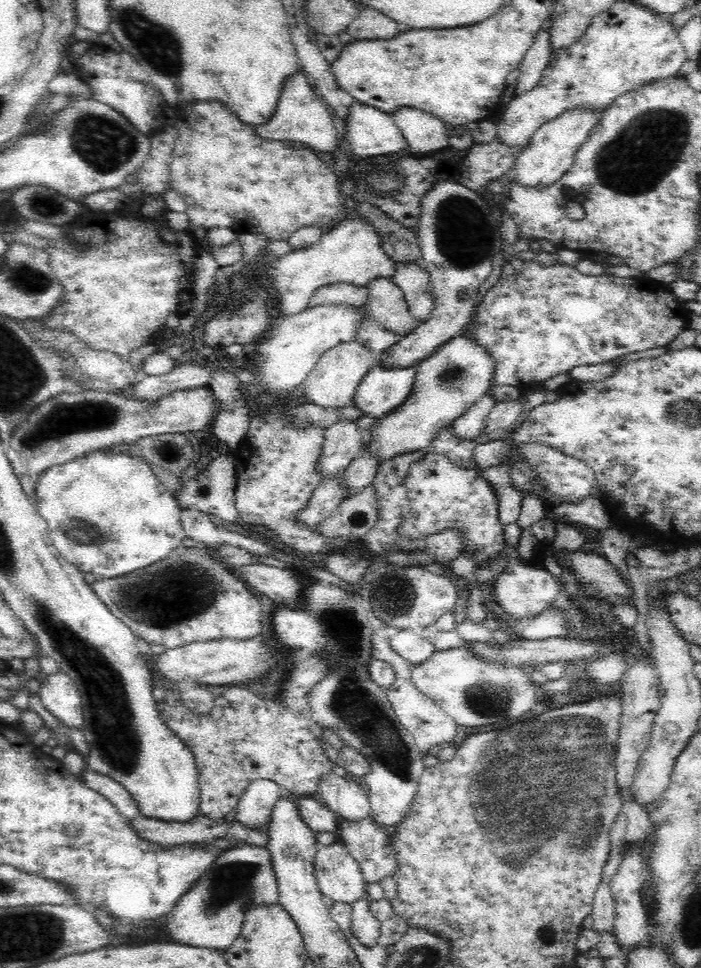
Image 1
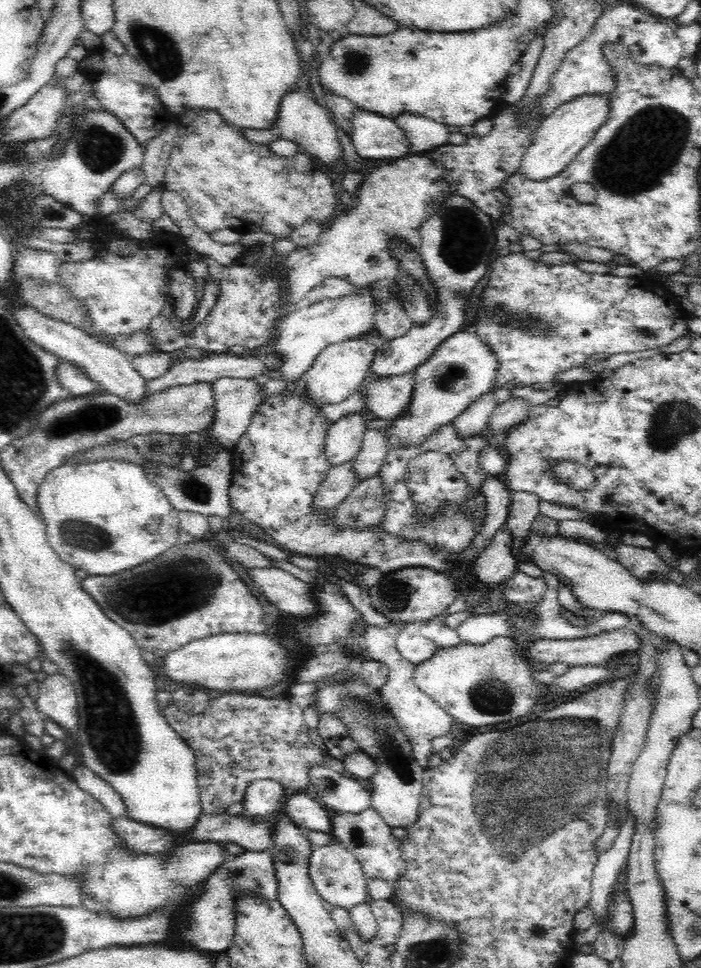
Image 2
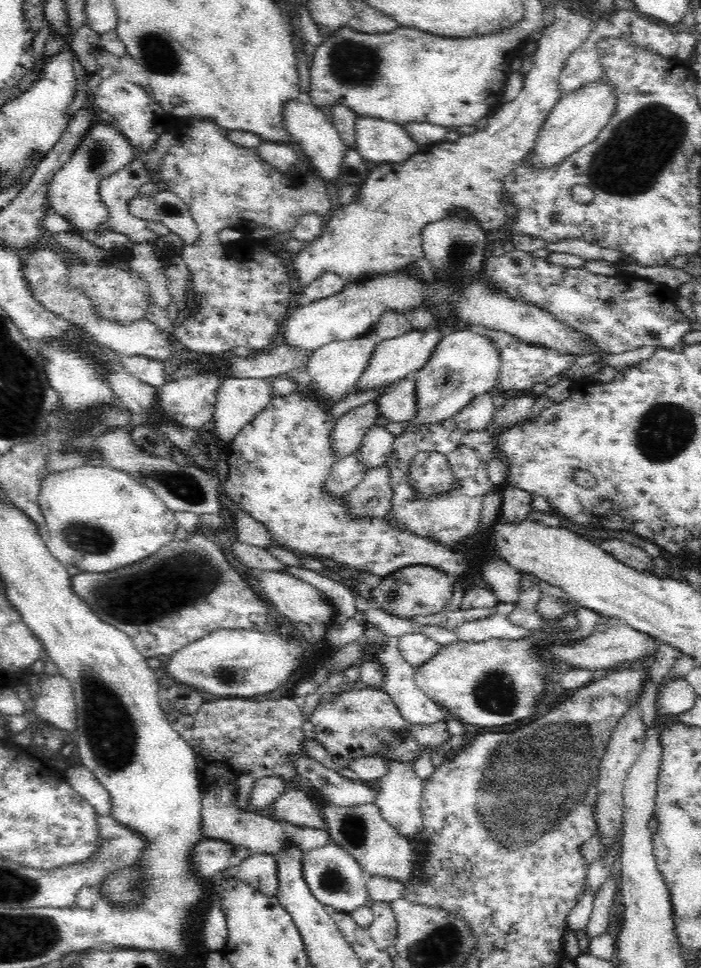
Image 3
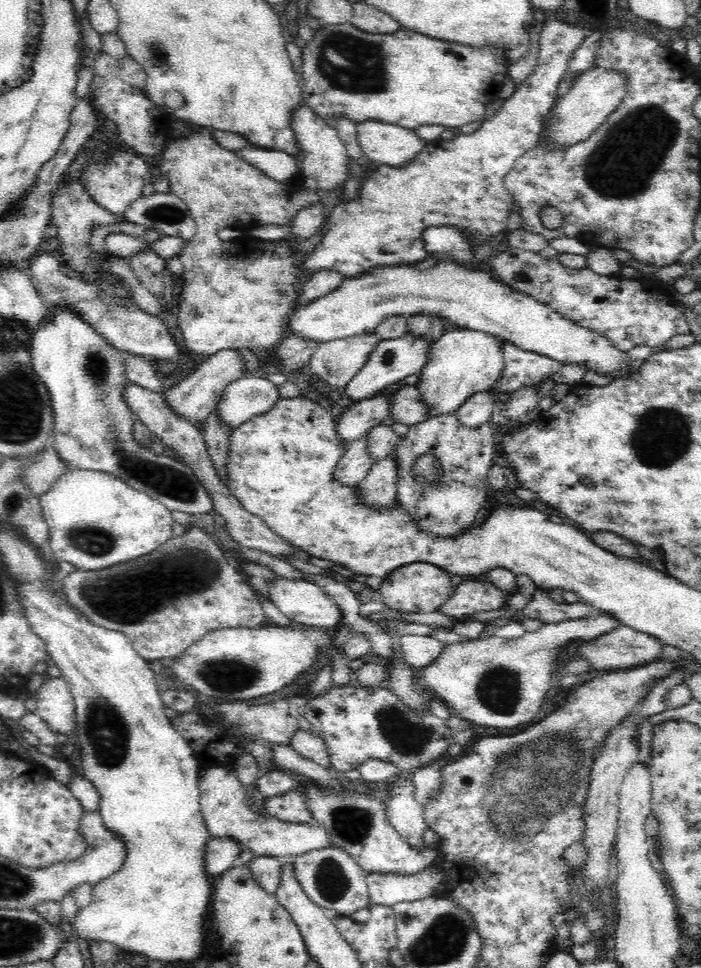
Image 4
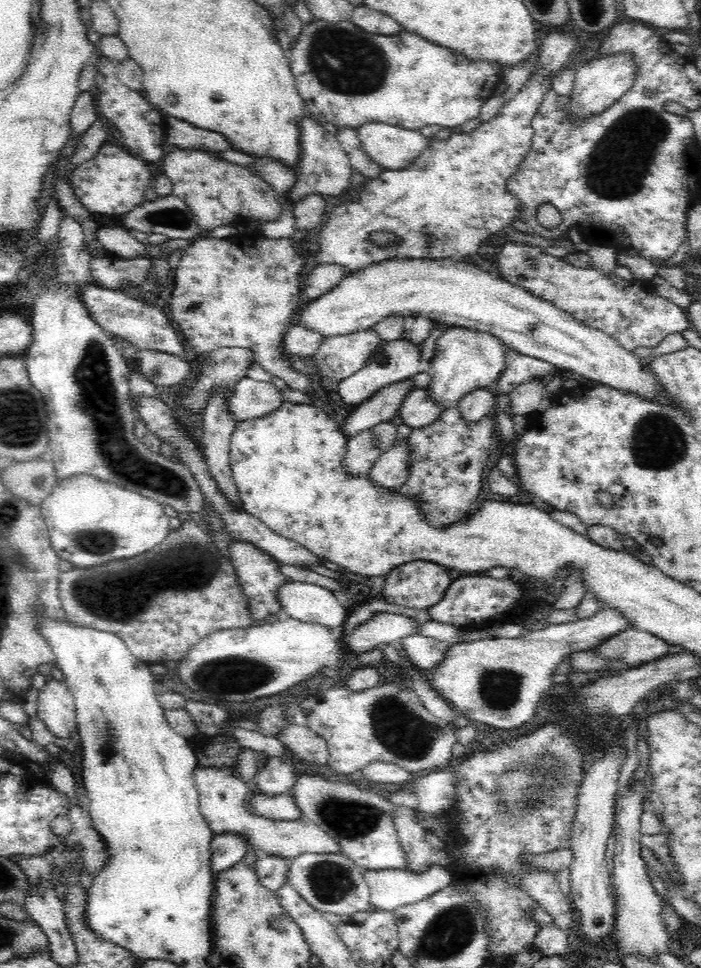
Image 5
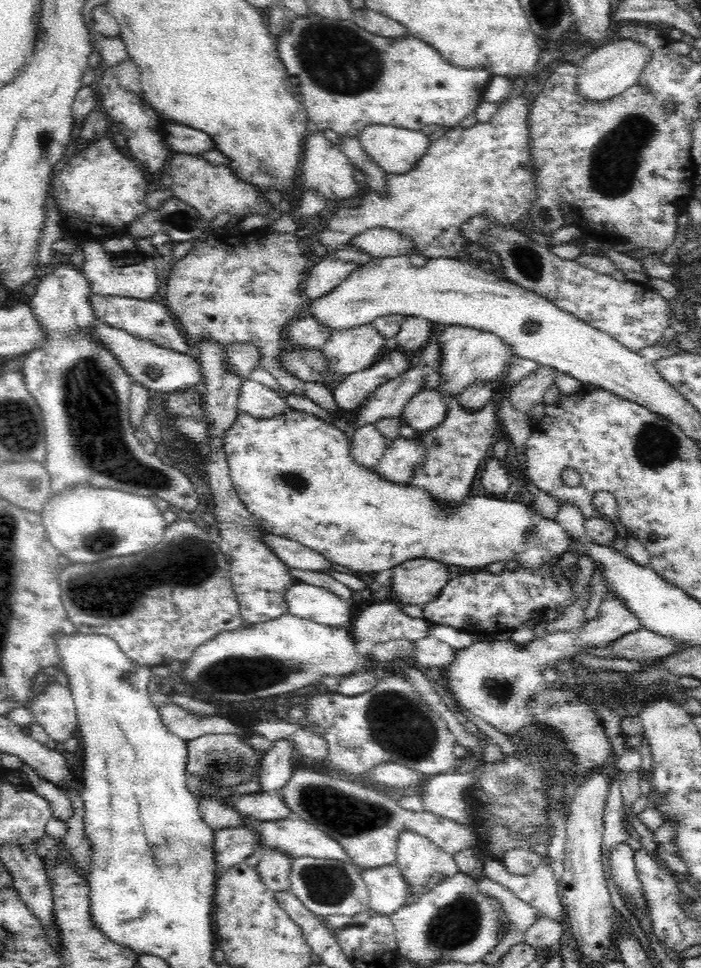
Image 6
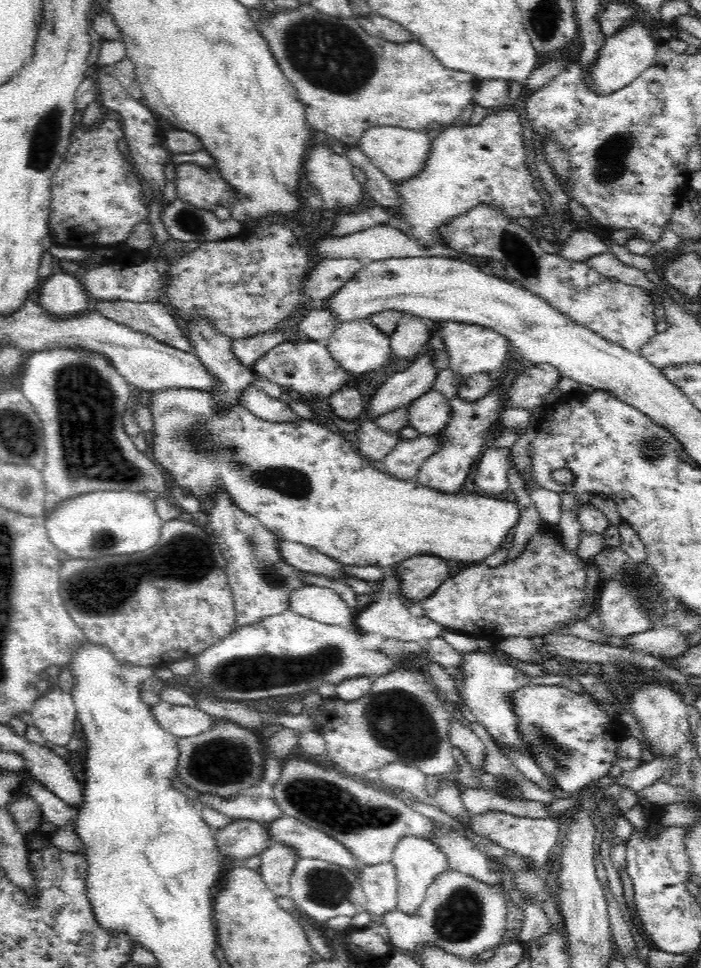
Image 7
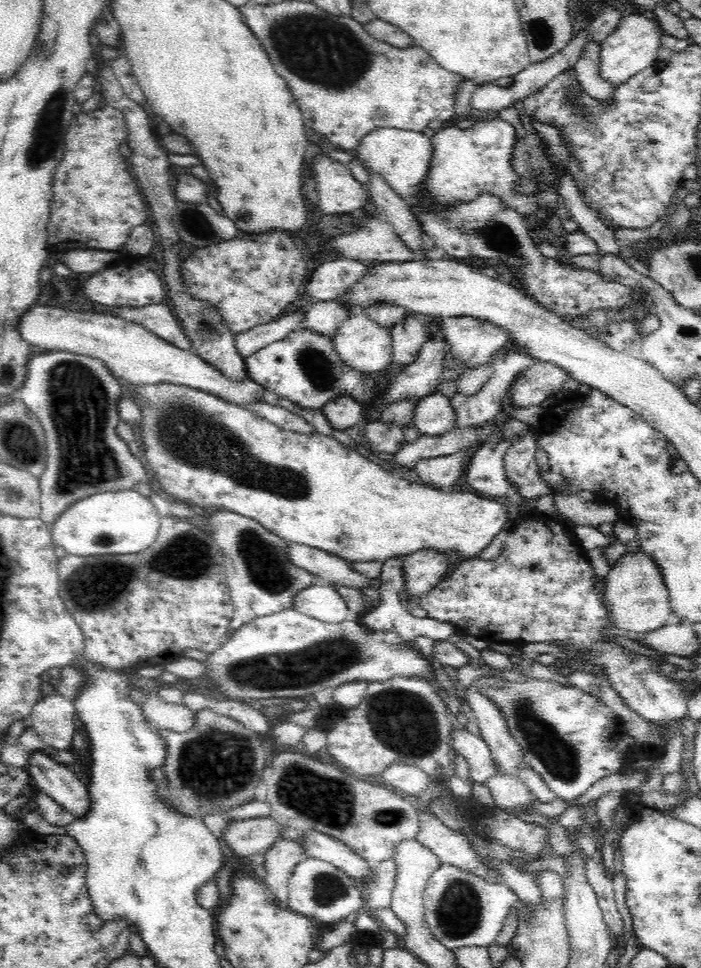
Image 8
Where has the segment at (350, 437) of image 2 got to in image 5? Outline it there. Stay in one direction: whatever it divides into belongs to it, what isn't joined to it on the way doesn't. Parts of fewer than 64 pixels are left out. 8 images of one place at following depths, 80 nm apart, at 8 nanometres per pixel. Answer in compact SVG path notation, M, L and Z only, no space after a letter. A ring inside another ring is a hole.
M410 379L390 384L374 393L368 400L355 406L352 414L344 421L342 432L347 437L356 436L360 431L371 430L385 421L392 421L402 408L402 402L415 386Z

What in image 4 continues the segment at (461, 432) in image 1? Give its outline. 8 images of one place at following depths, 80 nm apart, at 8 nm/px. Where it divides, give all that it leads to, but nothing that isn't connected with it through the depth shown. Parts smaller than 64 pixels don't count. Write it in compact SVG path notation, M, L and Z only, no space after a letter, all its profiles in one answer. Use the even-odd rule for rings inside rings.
M494 392L472 394L465 404L455 413L456 419L464 427L478 427L491 421L493 406L496 400Z

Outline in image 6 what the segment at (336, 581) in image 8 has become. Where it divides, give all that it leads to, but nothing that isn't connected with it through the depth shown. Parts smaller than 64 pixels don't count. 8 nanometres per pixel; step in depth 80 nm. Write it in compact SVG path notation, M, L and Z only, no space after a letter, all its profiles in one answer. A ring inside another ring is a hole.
M264 530L261 539L284 564L289 565L289 568L320 572L332 568L333 563L326 560L323 554L304 546L304 544L272 534L266 530Z

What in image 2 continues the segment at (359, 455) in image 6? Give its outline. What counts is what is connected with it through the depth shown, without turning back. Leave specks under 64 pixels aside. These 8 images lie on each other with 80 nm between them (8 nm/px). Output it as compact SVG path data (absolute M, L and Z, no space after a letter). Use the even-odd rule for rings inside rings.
M351 462L330 467L326 480L315 493L313 507L317 512L336 508L358 484Z

